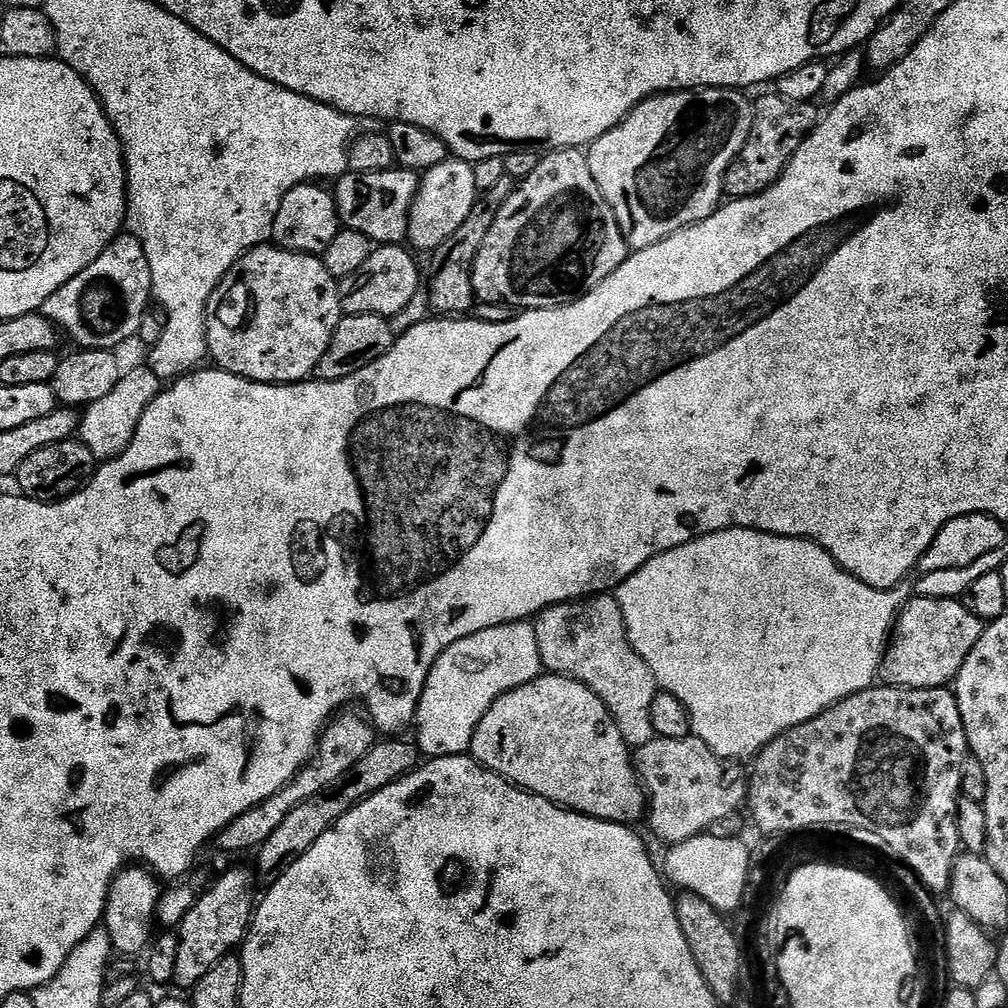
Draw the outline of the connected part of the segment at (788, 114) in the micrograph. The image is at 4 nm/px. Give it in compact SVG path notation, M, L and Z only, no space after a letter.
M779 94L764 96L760 101L757 99L754 104L756 120L752 124L750 138L724 175L725 193L729 197L741 200L747 196L762 194L779 182L780 175L788 169L788 163L792 161L796 151L806 143L818 123L816 106L812 102L790 102Z

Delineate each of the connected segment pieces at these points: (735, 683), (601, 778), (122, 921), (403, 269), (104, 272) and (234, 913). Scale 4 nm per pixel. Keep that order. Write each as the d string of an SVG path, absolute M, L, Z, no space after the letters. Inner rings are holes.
M727 528L721 532L711 532L705 536L699 536L698 539L686 542L674 550L666 550L662 554L650 558L650 562L646 562L646 566L639 568L639 570L630 578L626 578L626 582L622 582L619 588L615 589L614 595L617 602L620 603L620 609L624 615L624 621L626 622L628 637L634 646L634 650L650 666L650 670L654 674L657 685L659 685L663 691L674 694L674 698L678 698L678 700L686 706L688 716L692 719L692 731L694 735L702 742L706 742L706 746L710 746L710 750L714 750L714 754L718 754L724 760L744 762L744 759L746 759L747 756L749 756L749 758L755 757L757 753L763 751L765 746L771 743L772 740L778 738L783 732L788 732L794 726L798 726L804 722L810 722L815 716L826 711L827 708L832 708L838 702L842 702L846 698L850 698L862 690L873 687L873 685L877 683L878 677L882 672L882 665L884 663L886 649L890 643L892 629L896 623L896 617L902 607L902 599L900 600L898 593L899 591L896 590L871 588L868 584L863 584L858 577L851 576L845 568L841 568L838 561L836 561L824 548L821 548L820 545L813 542L813 540L801 540L799 536L775 536L769 532L760 532L756 528Z
M541 674L526 682L526 686L518 686L502 694L502 698L498 698L494 706L486 710L482 722L478 722L470 755L484 768L503 776L508 783L546 798L561 808L629 826L635 825L635 820L645 819L646 793L636 775L634 756L624 741L624 731L604 699L583 680Z
M128 866L116 875L112 887L108 889L108 901L102 921L102 927L110 934L113 953L136 956L141 951L141 955L151 945L154 939L152 924L157 923L156 907L160 904L161 891L162 884L157 873L147 867Z
M385 244L373 250L361 268L339 281L343 315L374 314L391 318L406 310L410 298L422 290L422 276L420 280L420 268L415 258L407 247L398 244Z
M121 234L110 242L110 246L106 246L106 250L102 250L94 262L90 262L90 266L86 266L86 270L82 270L82 274L70 278L66 286L46 298L42 315L81 349L116 350L119 344L139 337L142 318L150 311L152 299L150 262L146 262L146 250L142 250L142 242L138 242L138 238Z
M251 867L248 868L232 868L222 873L209 886L208 892L201 891L197 895L196 904L179 924L180 945L175 987L185 990L195 988L202 978L206 978L206 974L210 974L210 970L214 970L214 966L218 966L218 962L222 962L222 958L233 955L243 945L254 911L251 888L254 872Z

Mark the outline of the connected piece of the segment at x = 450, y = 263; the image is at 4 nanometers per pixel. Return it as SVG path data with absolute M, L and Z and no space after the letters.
M506 175L502 178L502 182L496 183L491 190L479 193L474 202L474 210L470 210L466 222L462 222L462 226L458 226L458 230L454 230L452 237L441 248L436 249L431 257L431 260L433 259L432 277L429 280L427 277L426 280L428 302L433 313L444 318L456 318L461 314L471 313L468 311L471 310L472 304L477 303L476 291L472 285L474 258L478 254L486 234L490 234L490 226L494 226L494 218L498 218L498 210L502 210L506 198L510 198L513 187L512 177Z

